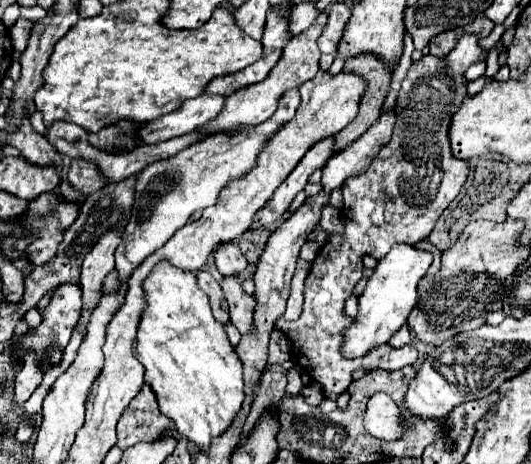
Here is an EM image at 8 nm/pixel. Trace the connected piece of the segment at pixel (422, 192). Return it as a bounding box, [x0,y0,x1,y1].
[277,35,487,401]

